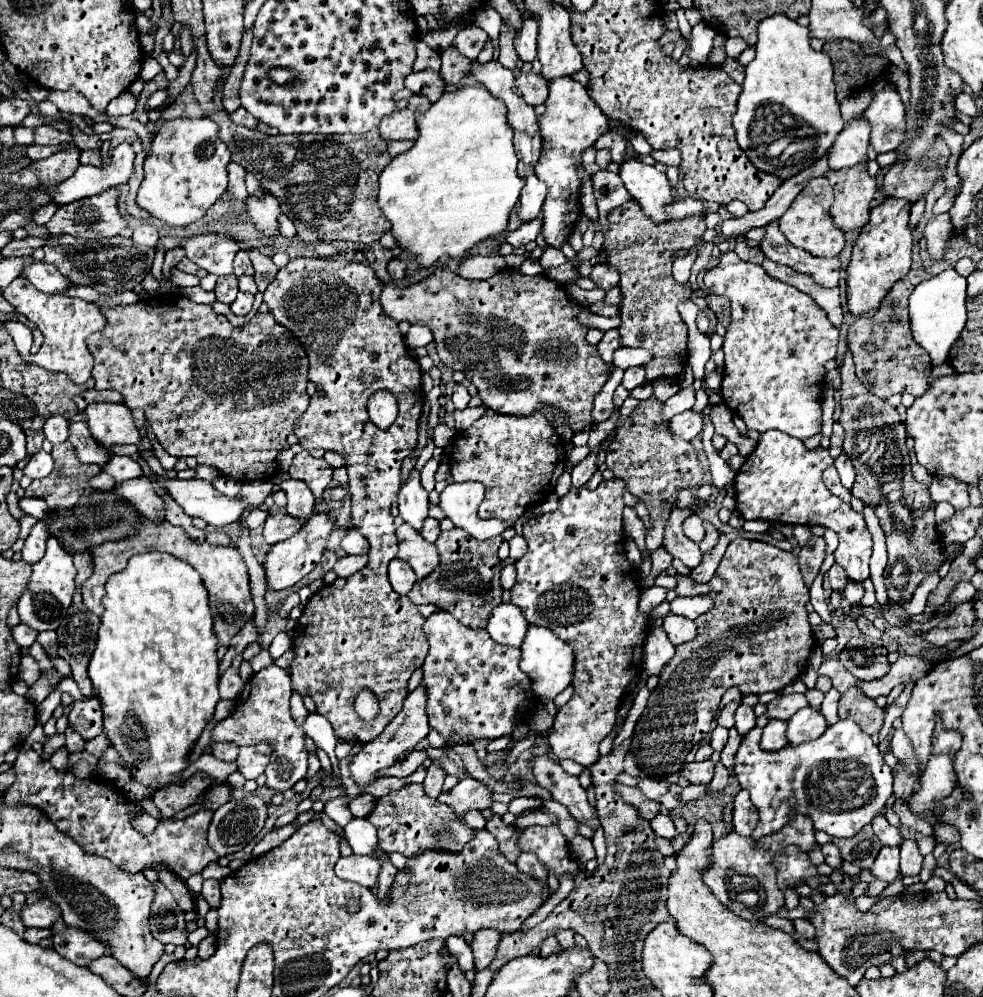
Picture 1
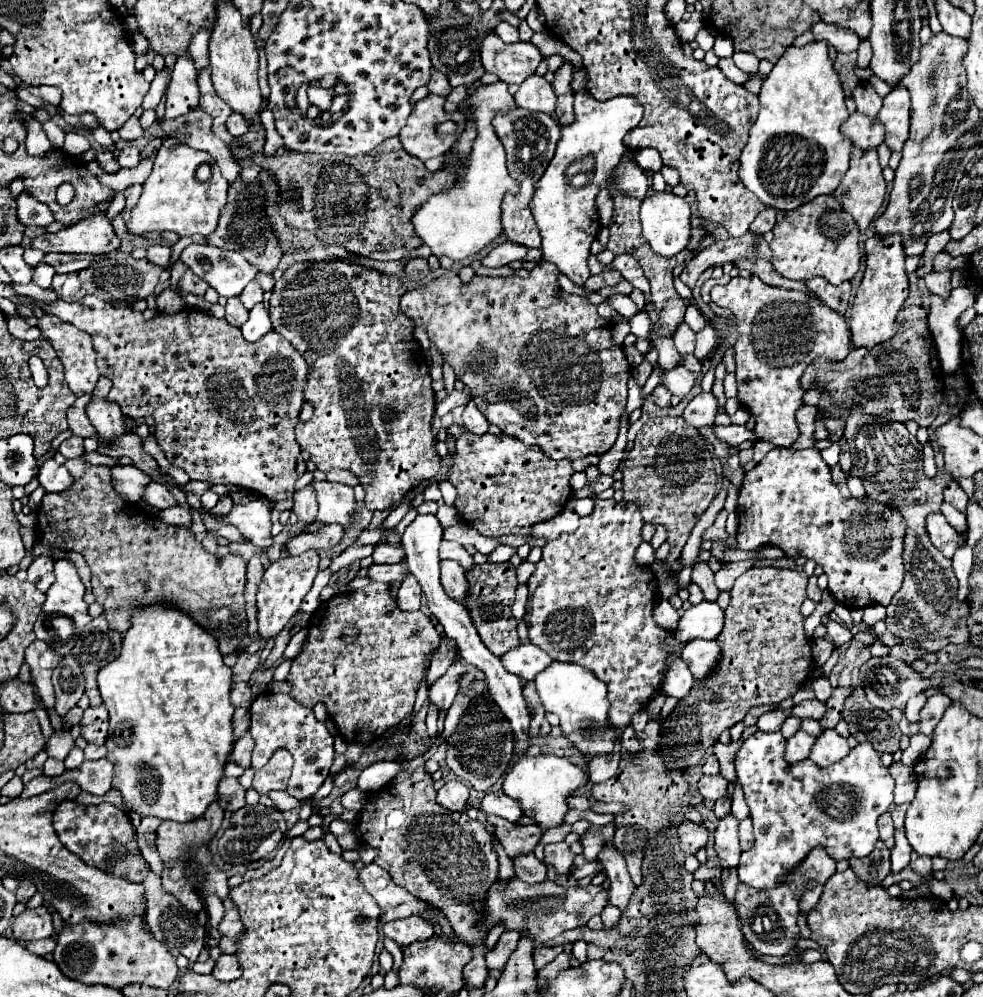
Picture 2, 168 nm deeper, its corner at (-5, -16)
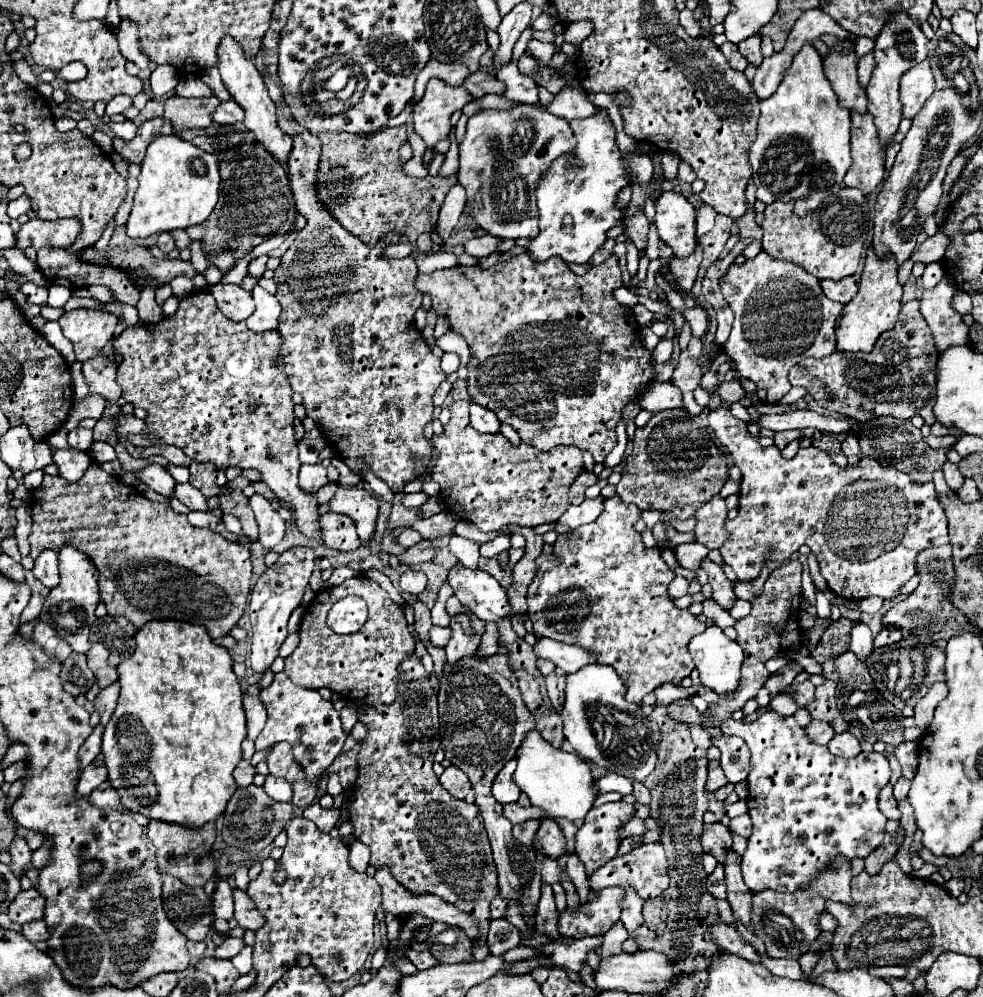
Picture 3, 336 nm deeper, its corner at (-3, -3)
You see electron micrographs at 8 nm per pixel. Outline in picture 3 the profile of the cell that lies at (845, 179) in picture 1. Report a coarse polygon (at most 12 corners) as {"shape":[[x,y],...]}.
{"shape":[[851,113],[847,187],[869,195],[885,173],[871,113]]}

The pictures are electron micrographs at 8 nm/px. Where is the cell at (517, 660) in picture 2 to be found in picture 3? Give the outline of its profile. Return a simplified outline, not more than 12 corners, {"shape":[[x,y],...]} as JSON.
{"shape":[[539,639],[533,651],[565,673],[595,663],[591,651],[553,639]]}

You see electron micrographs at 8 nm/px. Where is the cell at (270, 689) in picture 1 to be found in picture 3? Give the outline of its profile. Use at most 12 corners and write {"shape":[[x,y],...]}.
{"shape":[[277,673],[259,697],[269,719],[256,751],[289,741],[307,781],[347,733],[319,691]]}

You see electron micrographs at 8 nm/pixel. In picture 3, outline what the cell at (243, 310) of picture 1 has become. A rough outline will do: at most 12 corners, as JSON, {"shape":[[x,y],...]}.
{"shape":[[259,285],[255,313],[245,321],[255,333],[277,329],[281,305]]}

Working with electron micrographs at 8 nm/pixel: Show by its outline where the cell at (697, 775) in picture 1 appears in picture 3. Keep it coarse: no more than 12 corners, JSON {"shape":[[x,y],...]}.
{"shape":[[709,761],[707,791],[727,783],[719,761]]}

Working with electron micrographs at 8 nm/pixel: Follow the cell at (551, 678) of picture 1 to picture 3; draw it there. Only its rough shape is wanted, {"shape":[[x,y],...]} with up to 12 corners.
{"shape":[[607,665],[567,675],[565,737],[645,781],[661,729]]}

